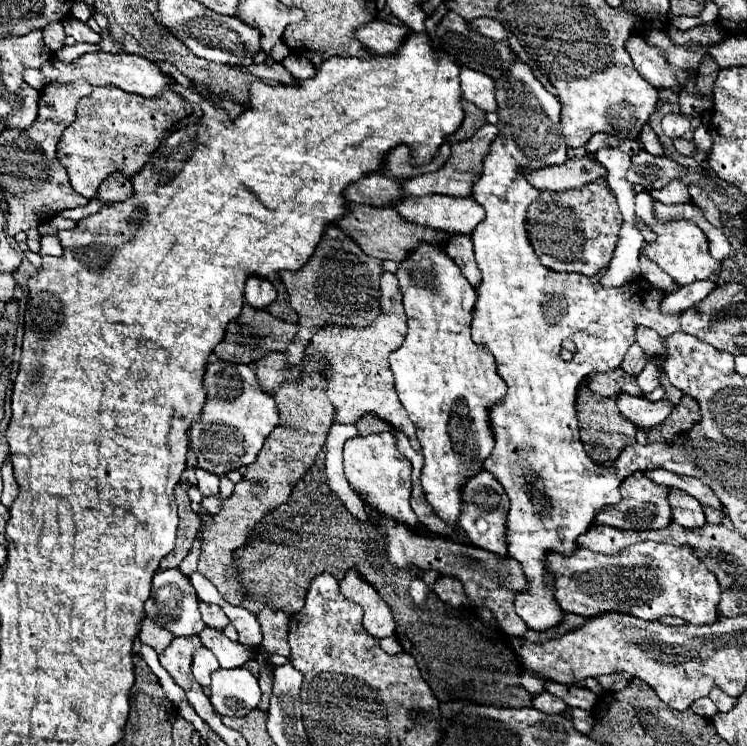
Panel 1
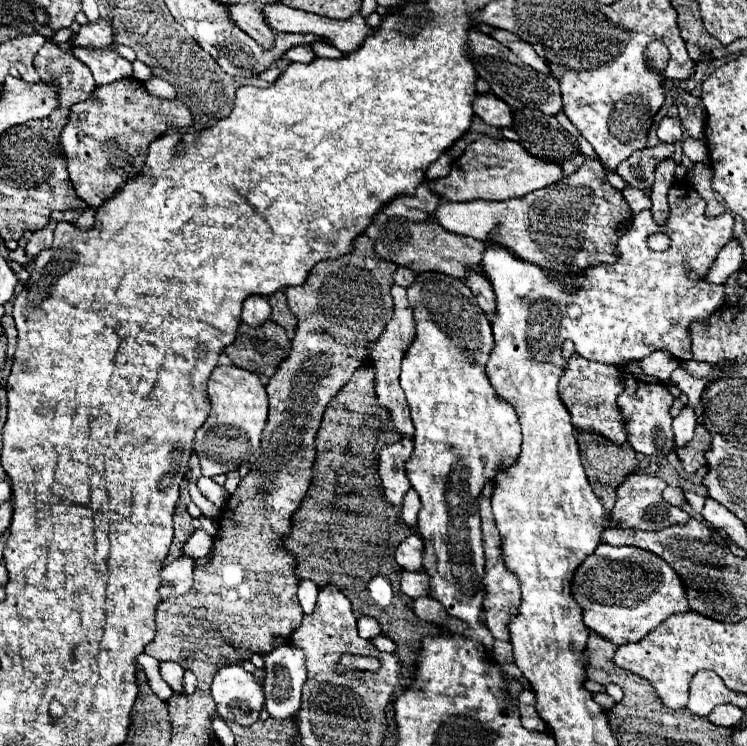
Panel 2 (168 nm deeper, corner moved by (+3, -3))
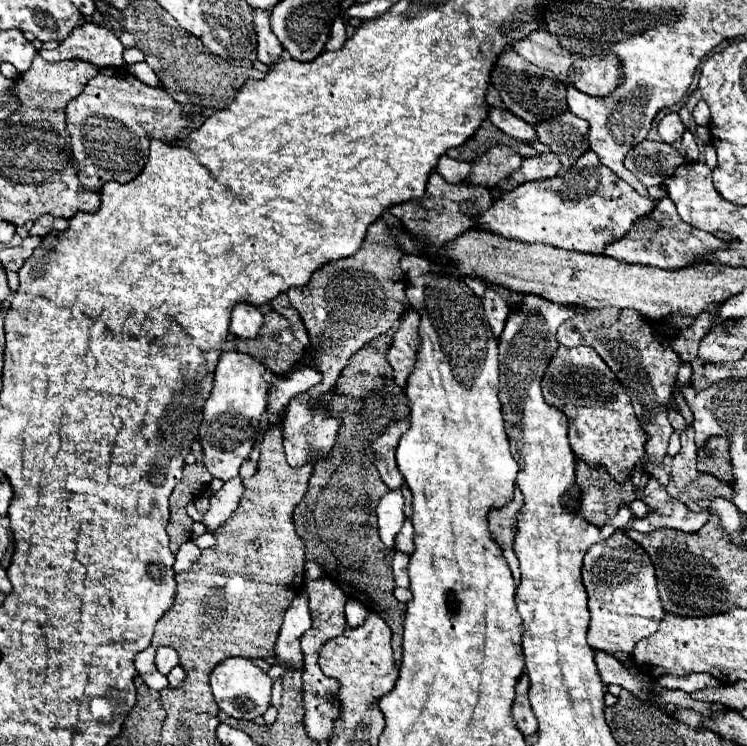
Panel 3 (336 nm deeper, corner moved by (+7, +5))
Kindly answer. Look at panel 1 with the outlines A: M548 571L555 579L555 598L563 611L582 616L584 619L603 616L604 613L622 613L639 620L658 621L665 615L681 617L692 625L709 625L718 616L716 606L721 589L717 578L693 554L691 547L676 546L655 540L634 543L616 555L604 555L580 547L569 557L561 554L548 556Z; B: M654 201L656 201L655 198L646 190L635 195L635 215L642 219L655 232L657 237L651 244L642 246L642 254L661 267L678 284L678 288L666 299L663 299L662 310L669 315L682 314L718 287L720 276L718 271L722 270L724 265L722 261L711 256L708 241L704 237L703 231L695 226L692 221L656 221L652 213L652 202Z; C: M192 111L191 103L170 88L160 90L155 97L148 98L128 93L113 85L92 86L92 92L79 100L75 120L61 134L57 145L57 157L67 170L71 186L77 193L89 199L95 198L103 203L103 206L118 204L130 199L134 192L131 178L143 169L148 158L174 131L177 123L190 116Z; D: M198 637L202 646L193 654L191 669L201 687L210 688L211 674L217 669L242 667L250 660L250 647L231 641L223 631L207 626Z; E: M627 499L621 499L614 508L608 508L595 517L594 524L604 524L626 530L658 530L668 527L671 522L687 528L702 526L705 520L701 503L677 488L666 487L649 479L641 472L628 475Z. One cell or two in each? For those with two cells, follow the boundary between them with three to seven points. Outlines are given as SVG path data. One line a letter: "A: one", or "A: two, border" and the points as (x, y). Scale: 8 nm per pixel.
A: one
B: two, border (717, 271), (713, 271), (700, 280), (678, 286)
C: two, border (130, 178), (125, 177), (120, 172), (113, 172), (98, 186), (94, 192), (94, 197)
D: two, border (201, 646), (208, 648), (213, 653), (220, 667)
E: two, border (670, 488), (667, 493), (667, 502), (671, 509), (672, 521)

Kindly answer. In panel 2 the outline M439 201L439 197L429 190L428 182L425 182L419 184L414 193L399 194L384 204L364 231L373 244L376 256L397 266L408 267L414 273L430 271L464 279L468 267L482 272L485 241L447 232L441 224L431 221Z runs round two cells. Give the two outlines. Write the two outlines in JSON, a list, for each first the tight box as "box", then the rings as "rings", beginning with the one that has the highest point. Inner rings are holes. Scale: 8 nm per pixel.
[{"box":[382,182,440,222],"rings":[[[428,182],[419,184],[414,193],[399,194],[382,206],[385,216],[396,216],[412,222],[431,219],[440,199],[429,190]]]},{"box":[364,211,485,279],"rings":[[[378,211],[365,228],[364,235],[371,240],[376,256],[397,266],[408,267],[414,273],[430,271],[464,279],[468,267],[482,272],[481,259],[485,241],[447,232],[441,224],[429,219],[412,222],[402,217],[385,216],[382,211]]]}]

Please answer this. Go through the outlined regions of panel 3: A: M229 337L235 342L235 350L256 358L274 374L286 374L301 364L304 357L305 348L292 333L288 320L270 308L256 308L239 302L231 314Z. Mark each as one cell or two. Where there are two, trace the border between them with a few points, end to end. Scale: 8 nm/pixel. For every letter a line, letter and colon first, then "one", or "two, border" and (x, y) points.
A: two, border (264, 309), (262, 311), (262, 322), (255, 336), (234, 336), (232, 338)

